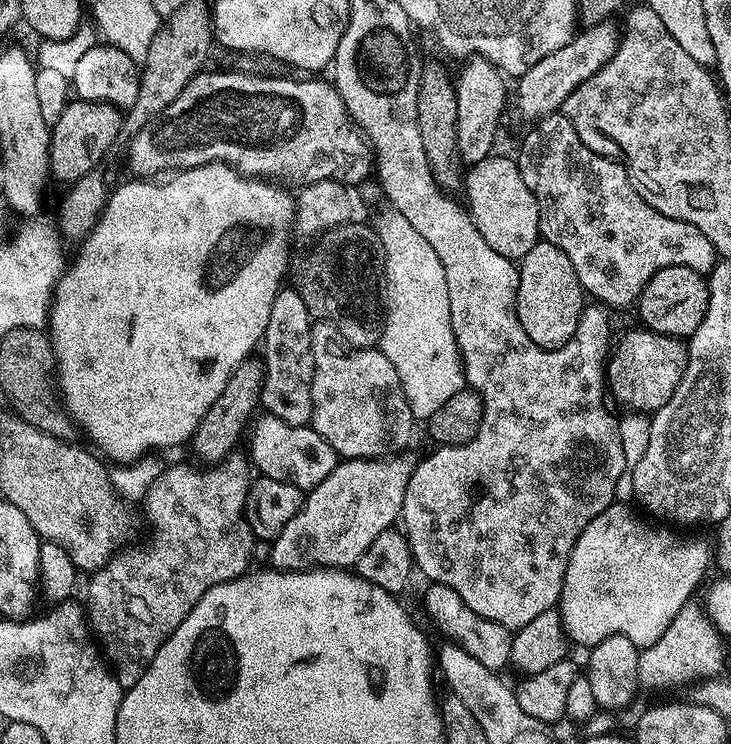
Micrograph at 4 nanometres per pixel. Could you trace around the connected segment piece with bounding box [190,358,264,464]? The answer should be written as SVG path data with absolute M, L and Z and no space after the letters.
M249 358L238 362L238 366L234 366L234 374L230 374L225 388L222 389L222 394L218 394L218 402L214 402L214 406L210 406L210 410L206 410L206 418L202 418L202 422L198 422L198 430L190 441L190 448L193 448L197 456L202 459L199 461L208 464L219 463L237 447L236 443L239 442L240 435L243 432L245 435L250 421L257 415L258 409L261 407L260 395L263 385L263 359Z

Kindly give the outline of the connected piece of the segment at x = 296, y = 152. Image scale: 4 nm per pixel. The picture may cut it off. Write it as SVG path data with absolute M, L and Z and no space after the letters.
M201 70L197 72L196 76L191 80L191 82L182 90L182 94L178 94L178 98L174 98L174 102L170 102L170 106L166 106L166 110L162 110L162 114L157 119L150 121L146 126L142 126L142 130L137 136L131 137L127 141L128 144L128 164L130 167L136 171L135 175L140 178L156 178L159 172L164 172L163 174L175 174L178 172L183 172L185 168L197 168L203 164L226 164L229 168L236 169L241 176L251 176L253 178L271 178L276 182L284 182L280 180L300 180L301 185L313 184L314 182L322 182L323 180L333 180L339 184L345 186L359 186L369 179L370 173L374 168L374 156L370 151L369 145L366 143L365 137L361 135L359 131L350 123L350 117L347 110L344 108L344 103L342 98L335 90L335 87L331 83L328 84L324 78L300 78L304 80L279 80L276 76L247 76L244 72L208 72L209 70Z

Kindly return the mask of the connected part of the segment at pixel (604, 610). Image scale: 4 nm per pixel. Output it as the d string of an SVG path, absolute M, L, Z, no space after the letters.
M614 502L602 510L602 514L582 530L566 566L558 611L564 635L573 645L593 646L611 635L625 635L639 650L649 648L666 634L666 626L670 626L678 610L690 602L692 591L699 586L708 564L710 568L709 545L707 548L700 540L679 540L668 526L651 528L647 519L636 520L635 514L620 503Z

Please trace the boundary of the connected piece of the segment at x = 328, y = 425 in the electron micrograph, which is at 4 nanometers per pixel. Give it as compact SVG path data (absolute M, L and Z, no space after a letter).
M313 323L312 353L314 354L314 378L312 379L312 422L311 428L330 446L334 446L337 457L349 460L361 458L383 458L400 454L412 440L412 423L414 417L406 402L406 394L402 390L402 382L398 378L398 370L394 370L394 362L386 358L379 347L354 348L346 343L342 334L333 324Z

